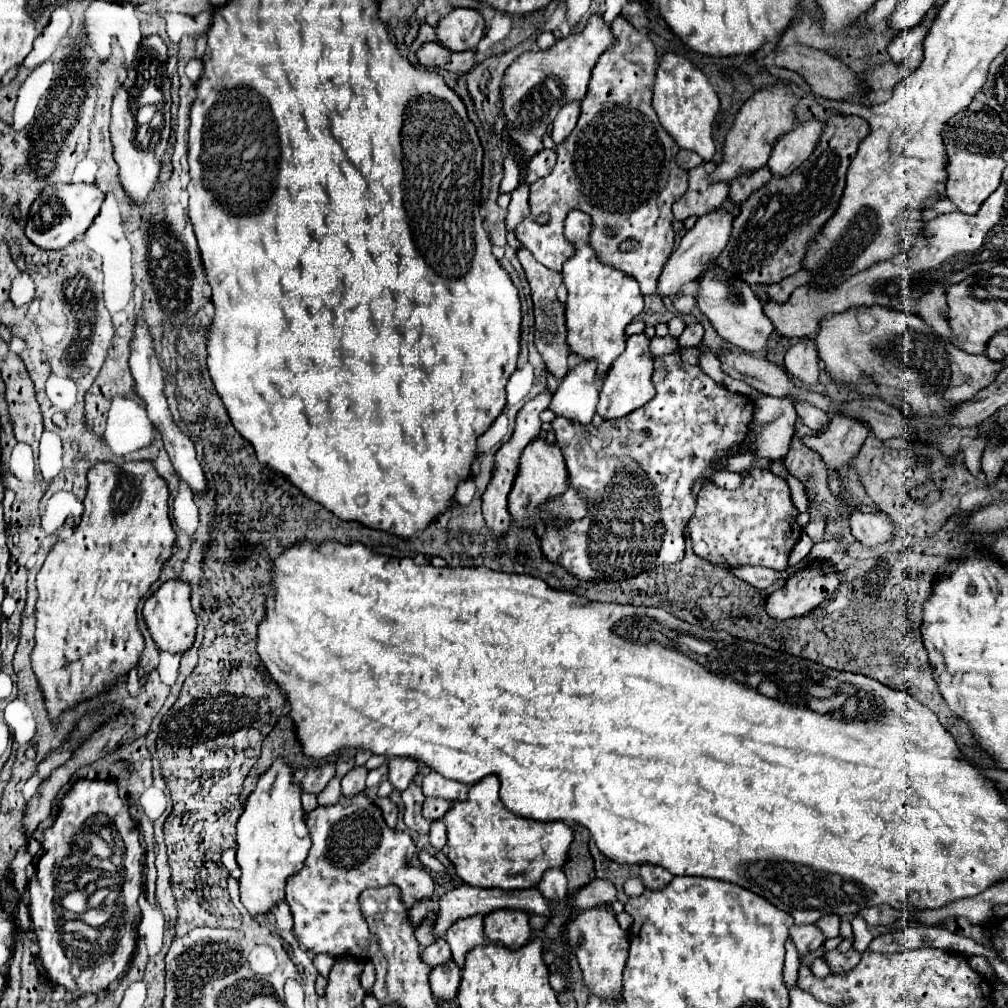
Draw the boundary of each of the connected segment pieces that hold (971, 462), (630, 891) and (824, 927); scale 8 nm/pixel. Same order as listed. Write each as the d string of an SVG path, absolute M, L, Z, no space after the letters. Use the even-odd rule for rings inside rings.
M964 437L961 444L965 455L966 467L973 476L977 476L981 470L982 448L986 444L986 439L984 437Z
M628 878L624 884L624 892L628 896L640 896L644 892L644 884L640 878Z
M824 916L816 924L820 926L820 930L824 932L826 938L836 938L838 936L838 928L840 928L840 916Z

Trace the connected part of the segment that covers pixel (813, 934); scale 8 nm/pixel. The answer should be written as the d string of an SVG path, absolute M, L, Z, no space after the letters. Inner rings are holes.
M794 924L790 928L790 936L792 936L800 956L808 954L810 950L818 950L824 942L824 936L822 936L822 932L818 932L816 924L800 924L800 926Z

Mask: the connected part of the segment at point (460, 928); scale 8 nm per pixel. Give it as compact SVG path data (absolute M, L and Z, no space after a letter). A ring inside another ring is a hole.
M476 914L476 916L468 916L468 918L462 918L462 920L456 920L448 932L446 932L446 942L450 944L452 948L452 958L454 962L462 968L464 964L464 954L478 946L478 944L486 944L486 936L482 932L482 920L484 916Z

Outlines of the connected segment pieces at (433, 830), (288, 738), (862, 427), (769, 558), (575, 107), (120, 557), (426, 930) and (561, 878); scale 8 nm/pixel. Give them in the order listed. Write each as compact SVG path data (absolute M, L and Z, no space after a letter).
M432 820L430 822L430 844L440 852L446 844L446 826L442 820Z
M280 716L274 730L268 734L268 738L262 744L262 754L258 758L258 762L254 764L254 768L250 770L246 782L244 782L244 800L248 798L248 794L256 788L256 780L272 766L272 762L278 756L286 756L286 762L292 768L308 768L314 766L316 762L310 760L308 756L304 756L302 752L302 744L296 738L296 728L294 728L294 720L290 716Z
M834 414L828 430L822 436L810 434L804 436L802 442L812 450L820 452L824 464L828 468L840 470L850 462L852 456L860 450L868 436L870 428L862 420L852 414Z
M752 468L736 490L704 484L698 494L696 512L688 522L688 532L694 552L712 564L722 564L728 570L750 564L782 572L788 568L788 556L802 534L794 516L798 516L798 510L790 498L788 482L768 468Z
M572 102L572 104L566 104L556 120L554 120L554 128L552 128L552 140L554 144L558 146L562 140L566 140L566 136L574 130L576 126L576 120L578 120L578 114L580 114L580 104L578 102Z
M98 462L88 470L88 492L84 498L82 520L70 538L54 544L36 576L38 602L32 670L44 692L52 720L76 702L100 694L108 684L114 684L138 664L144 650L144 636L138 628L136 606L158 580L176 542L176 532L168 516L168 498L168 484L156 474L152 462L126 462L122 466L114 462Z
M430 918L424 920L424 922L420 922L420 926L416 928L416 938L418 938L420 946L428 946L428 944L434 942L432 936L430 936L430 928L432 928L432 920Z
M562 868L546 870L542 880L538 882L538 890L542 890L542 894L550 900L564 900L566 888L568 888L568 880L566 880L566 874L562 872Z

